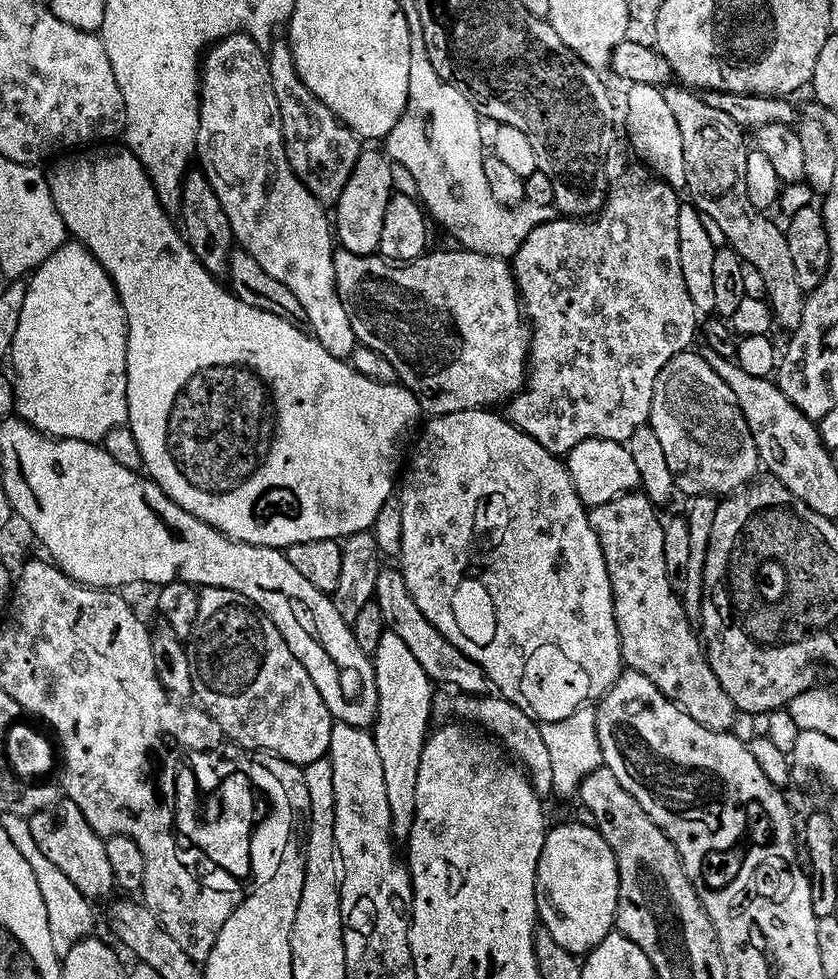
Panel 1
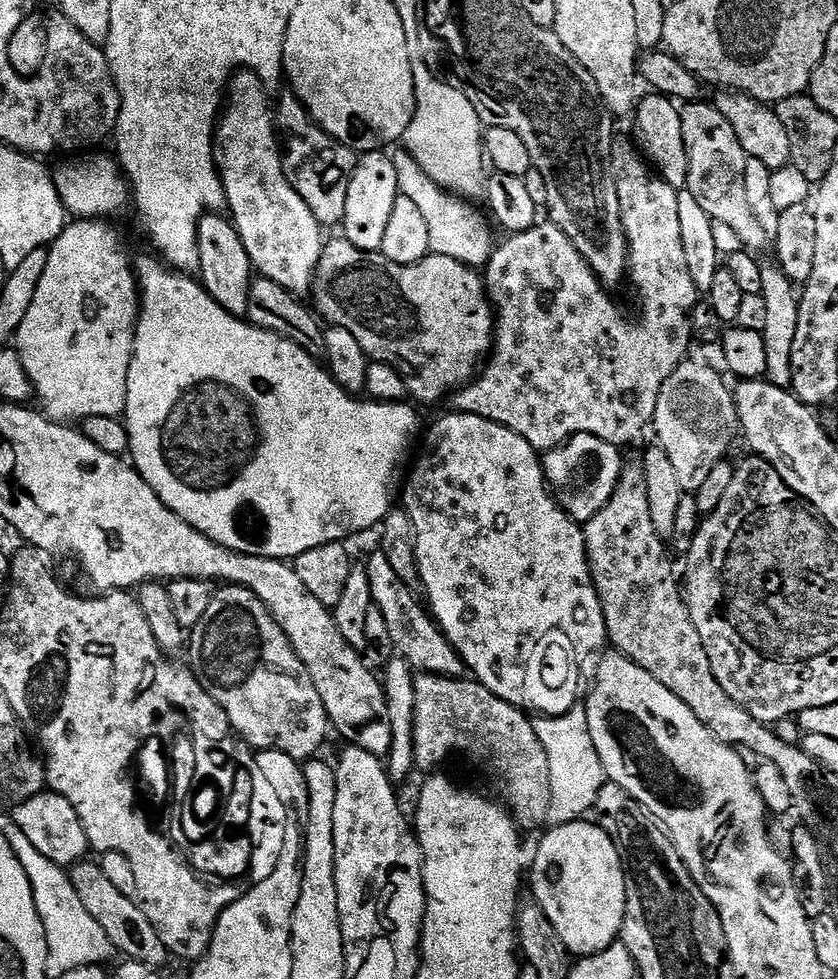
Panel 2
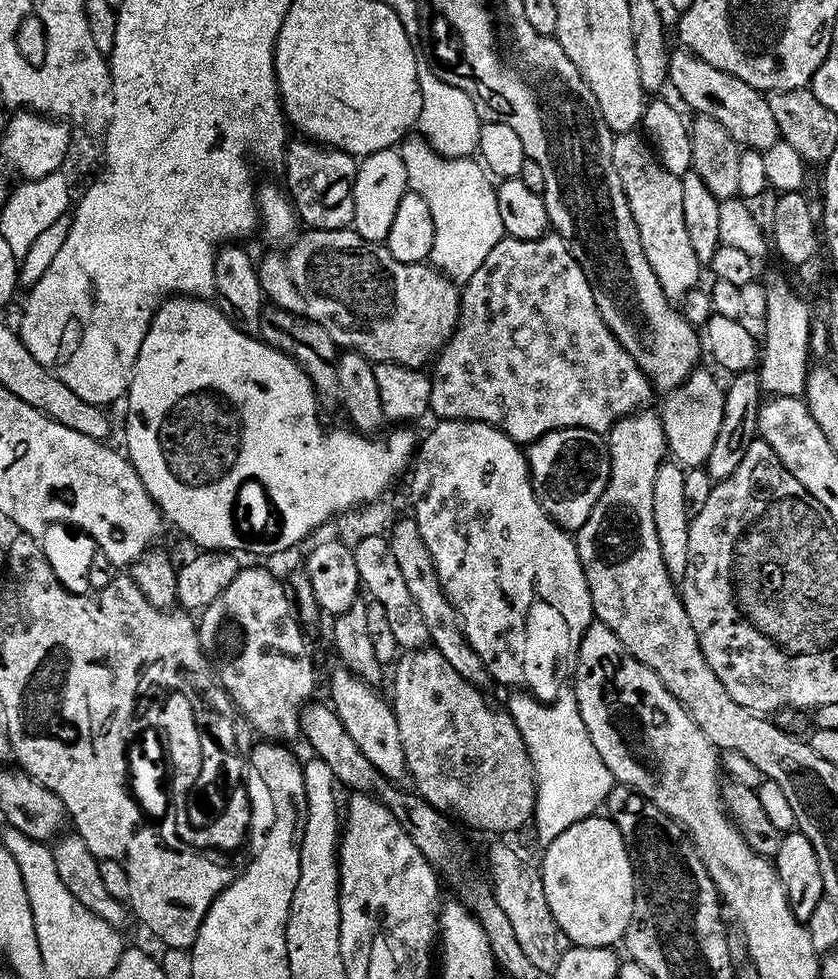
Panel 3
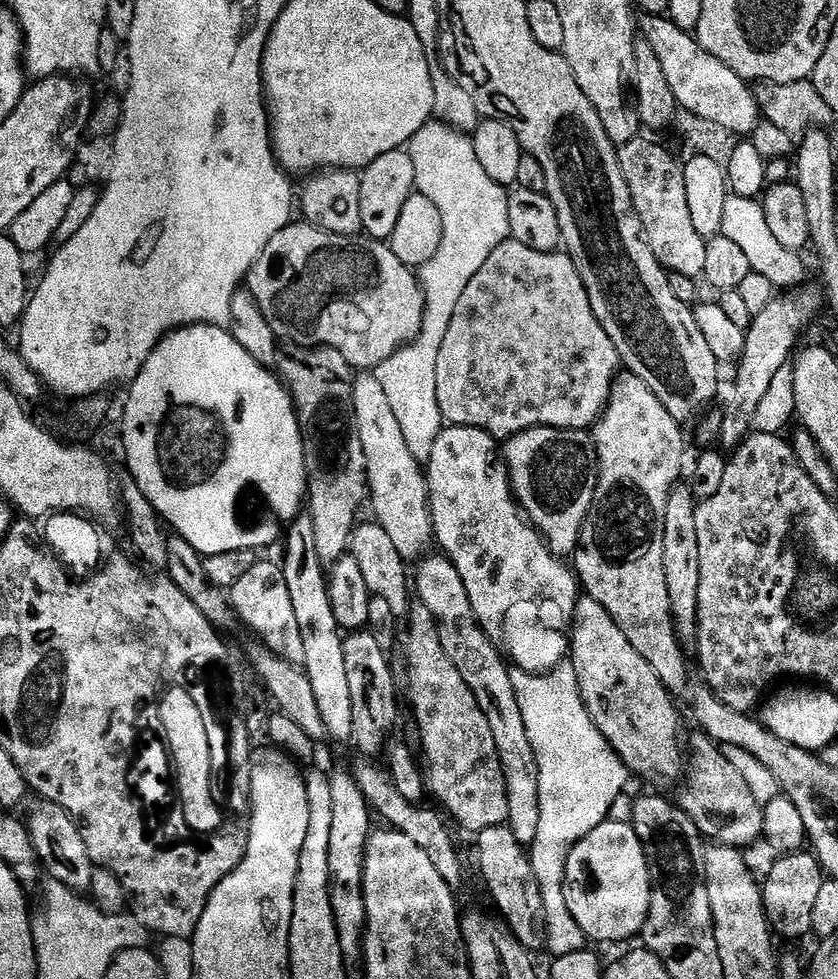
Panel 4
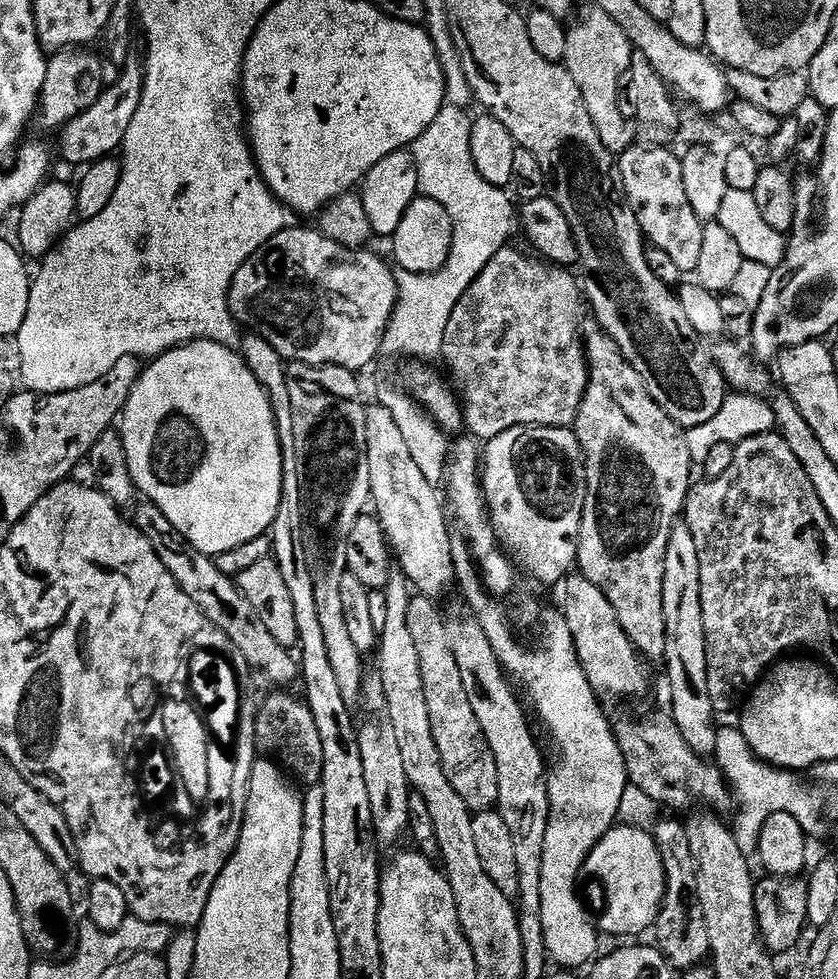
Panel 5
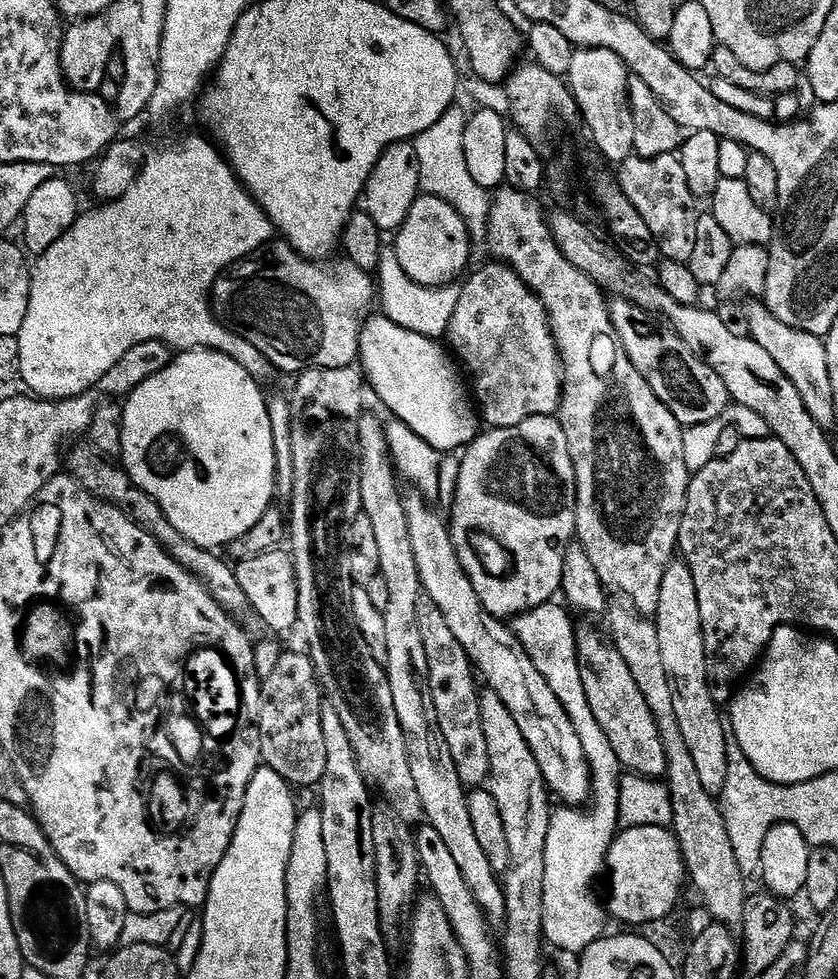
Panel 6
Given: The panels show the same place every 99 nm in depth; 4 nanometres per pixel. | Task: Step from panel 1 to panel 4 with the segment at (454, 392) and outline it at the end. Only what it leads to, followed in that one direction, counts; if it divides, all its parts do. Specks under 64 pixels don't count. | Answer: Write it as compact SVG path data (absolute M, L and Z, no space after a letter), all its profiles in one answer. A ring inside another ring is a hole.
M307 222L288 224L282 230L278 230L278 234L274 234L274 238L270 238L266 250L262 250L262 254L258 254L258 262L254 262L254 266L246 277L246 290L258 304L258 310L262 310L262 318L266 318L266 322L270 322L270 330L274 330L274 334L281 341L298 344L302 348L333 348L342 354L342 358L346 358L346 362L353 369L374 370L405 344L411 344L412 339L419 334L424 317L424 291L420 289L417 273L407 264L403 264L398 258L398 254L394 254L394 250L387 243L377 242L371 238L363 239L355 240L351 236L323 232L321 228L316 228Z

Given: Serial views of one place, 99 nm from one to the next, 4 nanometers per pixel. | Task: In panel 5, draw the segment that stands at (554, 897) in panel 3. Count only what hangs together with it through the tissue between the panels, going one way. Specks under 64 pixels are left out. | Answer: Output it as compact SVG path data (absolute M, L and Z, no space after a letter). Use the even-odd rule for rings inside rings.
M614 826L590 850L582 872L585 877L593 876L604 887L604 913L600 920L598 916L598 928L605 937L636 936L655 925L664 905L666 874L651 831Z

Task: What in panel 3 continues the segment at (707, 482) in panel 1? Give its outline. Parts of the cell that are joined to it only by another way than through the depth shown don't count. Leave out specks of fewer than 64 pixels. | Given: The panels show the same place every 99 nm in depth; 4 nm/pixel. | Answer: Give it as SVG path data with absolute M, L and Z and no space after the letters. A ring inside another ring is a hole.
M705 370L692 373L681 388L667 397L662 411L664 433L668 439L668 451L671 459L685 470L704 468L710 454L714 454L714 442L718 442L718 434L724 421L725 389Z

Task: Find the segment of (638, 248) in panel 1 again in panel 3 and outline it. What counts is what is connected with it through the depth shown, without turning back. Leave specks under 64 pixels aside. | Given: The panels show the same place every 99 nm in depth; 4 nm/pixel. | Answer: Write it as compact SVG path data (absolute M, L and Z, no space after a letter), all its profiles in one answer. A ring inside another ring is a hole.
M639 131L619 133L612 145L614 170L618 170L622 178L622 190L634 214L646 258L654 268L654 274L658 276L658 282L662 284L668 299L683 301L684 296L698 288L702 271L698 254L694 254L694 246L690 243L690 230L686 230L683 179L665 170L652 145ZM549 234L542 237L541 240L514 240L506 238L498 246L494 246L494 251L490 254L490 258L486 258L486 262L482 262L482 270L478 270L478 274L474 274L474 278L470 278L470 282L463 285L462 295L460 297L460 323L456 325L455 332L452 333L452 337L448 340L444 346L444 351L436 357L434 361L434 369L436 373L431 373L430 379L432 381L432 407L430 409L431 415L437 421L443 422L446 420L473 420L479 424L489 424L494 426L498 430L502 430L506 433L511 440L521 446L531 446L540 440L546 434L556 432L560 428L585 428L591 432L599 432L601 434L607 434L611 432L612 428L619 422L619 420L625 420L627 416L634 416L637 412L641 411L645 407L644 404L651 396L654 396L654 389L652 383L648 381L648 375L638 366L638 362L634 362L634 358L630 358L630 354L623 346L616 341L614 334L606 326L606 322L602 318L602 314L598 314L598 306L594 302L594 294L586 290L586 281L584 278L584 271L578 266L576 259L570 254L570 250L561 241L560 237L555 234Z

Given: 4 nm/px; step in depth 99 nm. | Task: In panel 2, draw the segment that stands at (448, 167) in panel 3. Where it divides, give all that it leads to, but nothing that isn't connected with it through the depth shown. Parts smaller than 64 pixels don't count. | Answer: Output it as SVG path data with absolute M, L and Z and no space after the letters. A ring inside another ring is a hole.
M403 146L393 147L390 155L394 162L394 170L398 170L400 195L410 198L410 202L415 202L418 210L422 210L422 215L426 217L426 227L430 230L429 253L433 256L449 256L470 268L483 269L494 251L493 225L489 217L472 205L475 203L433 182L426 174L426 170Z

